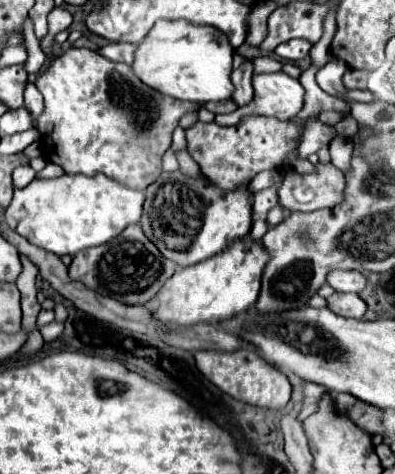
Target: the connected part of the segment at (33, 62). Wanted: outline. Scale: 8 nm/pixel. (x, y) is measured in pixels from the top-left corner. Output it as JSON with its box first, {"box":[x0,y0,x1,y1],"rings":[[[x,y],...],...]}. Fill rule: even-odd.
{"box":[23,17,45,73],"rings":[[[29,17],[23,23],[23,33],[25,33],[25,41],[27,41],[27,53],[29,53],[29,57],[25,61],[25,69],[27,69],[27,73],[39,73],[45,63],[45,55],[41,53],[41,47],[39,47],[39,41],[35,37],[35,29],[33,29],[33,23]]]}

